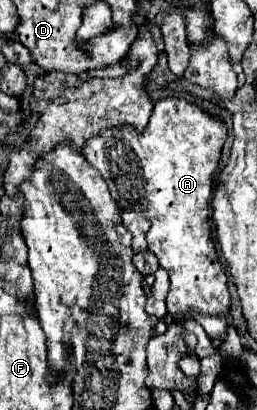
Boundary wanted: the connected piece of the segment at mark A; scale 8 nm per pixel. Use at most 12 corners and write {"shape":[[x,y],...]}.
{"shape":[[185,97],[83,143],[151,221],[169,313],[225,315],[211,237],[227,127]]}

